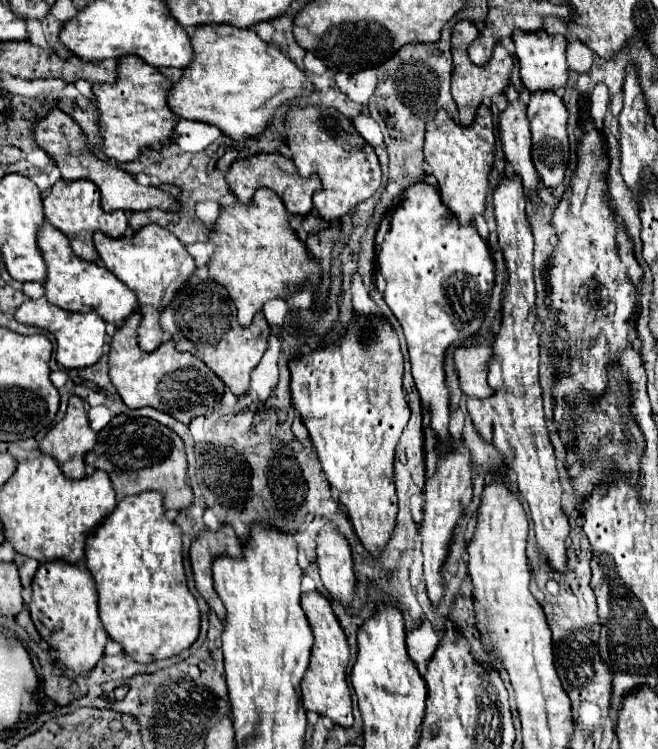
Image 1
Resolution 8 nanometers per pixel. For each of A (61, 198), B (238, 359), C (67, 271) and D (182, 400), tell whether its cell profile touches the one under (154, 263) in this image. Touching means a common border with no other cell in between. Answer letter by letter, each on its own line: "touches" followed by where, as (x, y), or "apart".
A: touches (105, 235)
B: touches (169, 303)
C: touches (121, 281)
D: touches (137, 338)

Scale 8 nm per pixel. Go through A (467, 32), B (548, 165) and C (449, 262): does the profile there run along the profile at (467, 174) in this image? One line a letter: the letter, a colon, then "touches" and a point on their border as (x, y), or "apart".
A: touches (474, 116)
B: apart
C: touches (450, 209)

